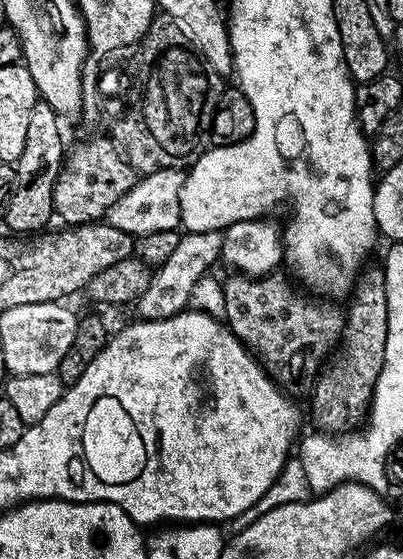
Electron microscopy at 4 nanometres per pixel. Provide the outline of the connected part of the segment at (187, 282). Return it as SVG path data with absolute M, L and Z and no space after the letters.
M190 231L181 234L174 254L163 266L157 268L145 284L143 293L137 296L134 303L140 319L162 320L172 319L189 306L189 299L197 290L198 284L209 274L216 259L221 258L224 236L218 231Z

